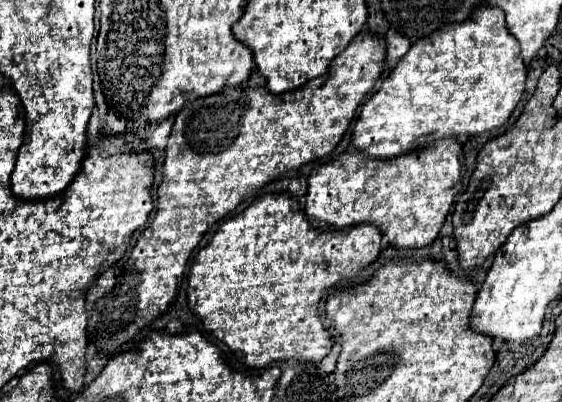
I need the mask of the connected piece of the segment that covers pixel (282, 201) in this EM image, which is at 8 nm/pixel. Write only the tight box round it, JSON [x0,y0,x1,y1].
[187,194,381,370]

